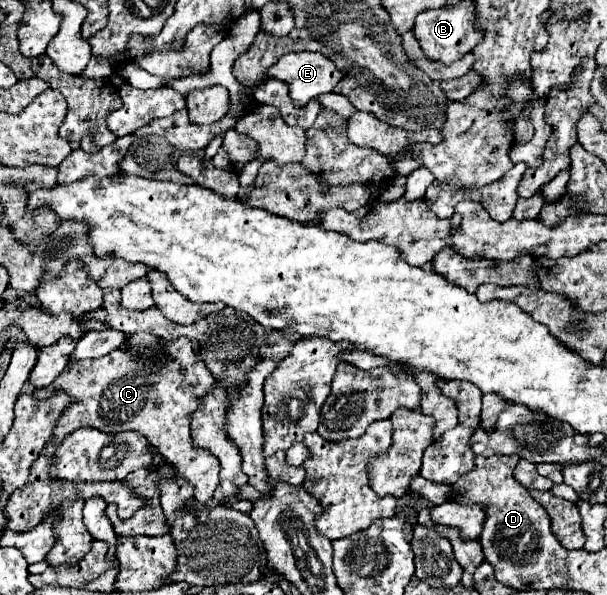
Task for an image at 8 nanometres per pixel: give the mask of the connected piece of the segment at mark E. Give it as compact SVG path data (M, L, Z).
M287 53L269 69L269 77L285 81L291 87L293 105L301 107L309 99L333 91L343 73L321 53Z

